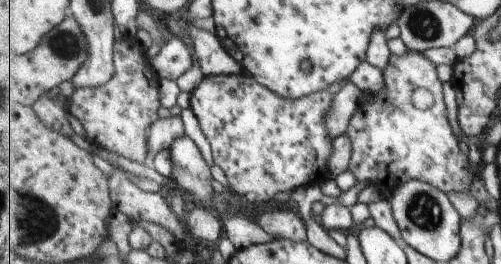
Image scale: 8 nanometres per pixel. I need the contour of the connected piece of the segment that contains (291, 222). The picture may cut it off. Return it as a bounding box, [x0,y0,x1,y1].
[257,210,307,242]

